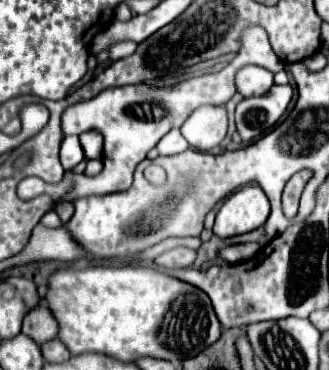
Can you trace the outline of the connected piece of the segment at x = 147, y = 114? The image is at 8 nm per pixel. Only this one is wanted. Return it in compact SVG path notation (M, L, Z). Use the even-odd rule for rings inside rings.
M248 27L242 33L242 47L232 63L228 63L220 73L210 73L202 77L186 79L174 87L148 87L148 85L126 85L114 87L98 93L94 99L74 103L62 113L62 131L64 137L80 135L82 131L98 129L104 135L104 153L102 163L104 169L94 177L76 179L74 173L66 173L60 183L50 185L38 177L26 177L18 185L20 199L32 199L42 193L50 195L56 203L58 201L76 201L90 195L108 195L126 191L132 185L132 175L136 165L146 159L146 153L156 147L156 143L174 127L180 127L186 117L198 109L200 105L224 105L236 93L234 87L234 71L244 65L258 65L272 71L273 74L284 69L280 57L272 51L268 43L268 35L260 27Z

